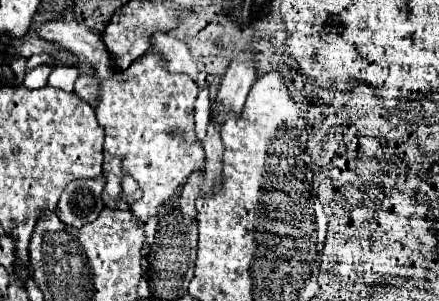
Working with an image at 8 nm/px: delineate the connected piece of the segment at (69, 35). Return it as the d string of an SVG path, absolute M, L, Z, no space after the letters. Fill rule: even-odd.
M55 19L47 21L35 29L39 37L53 41L71 53L85 57L95 67L99 75L99 91L101 101L95 109L99 125L105 129L105 163L103 173L107 185L103 189L103 201L107 207L127 205L117 201L121 191L121 179L125 175L133 175L139 187L143 189L143 197L131 205L133 215L139 221L147 221L157 213L157 207L165 203L183 183L185 179L205 165L203 147L195 139L193 131L193 115L195 115L195 99L197 85L185 73L171 73L165 67L165 57L161 53L145 53L141 59L133 61L129 69L115 71L115 63L101 39L101 33L91 31L79 19ZM167 127L179 127L185 133L171 137L165 133Z

